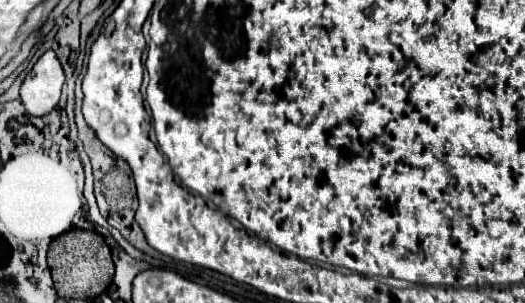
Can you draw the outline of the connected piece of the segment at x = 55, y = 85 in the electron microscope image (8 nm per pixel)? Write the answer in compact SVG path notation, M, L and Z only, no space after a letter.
M45 51L21 85L21 103L29 115L51 113L61 97L65 73L53 51Z

